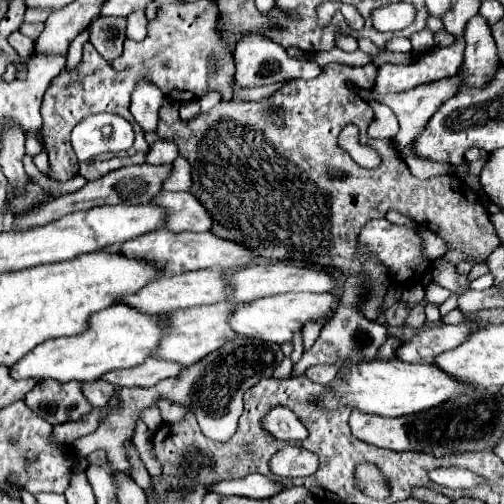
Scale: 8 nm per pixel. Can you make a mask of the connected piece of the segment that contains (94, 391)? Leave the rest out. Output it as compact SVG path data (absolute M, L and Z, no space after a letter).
M94 380L94 382L88 382L88 384L82 384L82 388L84 388L84 396L88 398L88 402L94 408L106 408L110 398L116 392L116 388L112 384L104 384L102 380Z

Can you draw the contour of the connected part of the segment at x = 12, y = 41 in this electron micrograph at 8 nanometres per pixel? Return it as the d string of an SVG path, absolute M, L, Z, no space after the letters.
M12 32L10 36L8 36L8 44L20 54L20 56L28 56L28 52L32 52L32 40L30 38L26 38L24 34L20 34L20 32Z

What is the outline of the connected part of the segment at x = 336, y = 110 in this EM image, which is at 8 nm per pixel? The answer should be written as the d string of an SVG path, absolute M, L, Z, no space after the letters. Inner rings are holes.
M326 64L322 66L320 76L312 80L288 80L278 88L268 100L262 102L234 102L220 100L206 114L182 122L178 116L178 106L164 102L160 108L160 124L156 134L162 140L172 140L180 154L192 166L192 188L190 192L202 202L212 218L210 232L218 238L226 238L242 244L254 256L272 260L272 262L298 262L304 266L316 268L334 268L348 276L364 276L364 302L360 312L378 320L382 316L380 304L384 300L390 281L387 269L376 260L356 256L356 236L360 228L374 220L384 218L388 210L398 210L422 224L422 228L442 236L450 250L444 256L454 266L466 258L484 262L488 254L500 246L498 234L488 220L488 212L480 202L474 200L474 192L458 176L436 176L430 180L418 180L410 174L408 166L398 158L394 142L390 140L372 140L366 136L366 128L374 118L374 112L366 100L362 100L356 90L348 88L348 74L352 72L346 64ZM348 122L354 122L360 128L360 144L372 146L382 162L376 168L358 166L346 150L336 144L340 128Z

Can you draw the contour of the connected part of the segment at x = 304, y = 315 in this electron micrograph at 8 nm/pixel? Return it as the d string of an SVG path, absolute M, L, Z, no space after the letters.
M278 294L278 296L266 296L258 298L246 304L238 304L234 314L230 316L230 328L236 334L250 336L250 338L260 338L276 344L290 342L294 332L300 330L308 320L316 320L320 316L328 318L334 312L336 300L332 294Z

